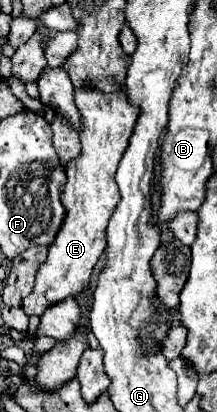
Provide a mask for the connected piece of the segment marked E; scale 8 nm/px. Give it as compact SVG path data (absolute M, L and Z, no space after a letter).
M81 85L81 89L75 89L75 105L81 113L81 153L65 167L67 183L61 201L67 209L67 217L53 245L49 247L47 261L37 271L31 295L23 299L23 309L27 315L41 315L47 305L57 303L69 295L75 297L87 289L91 271L107 247L105 229L119 201L115 171L139 117L139 109L129 103L125 91L101 93L99 89Z

